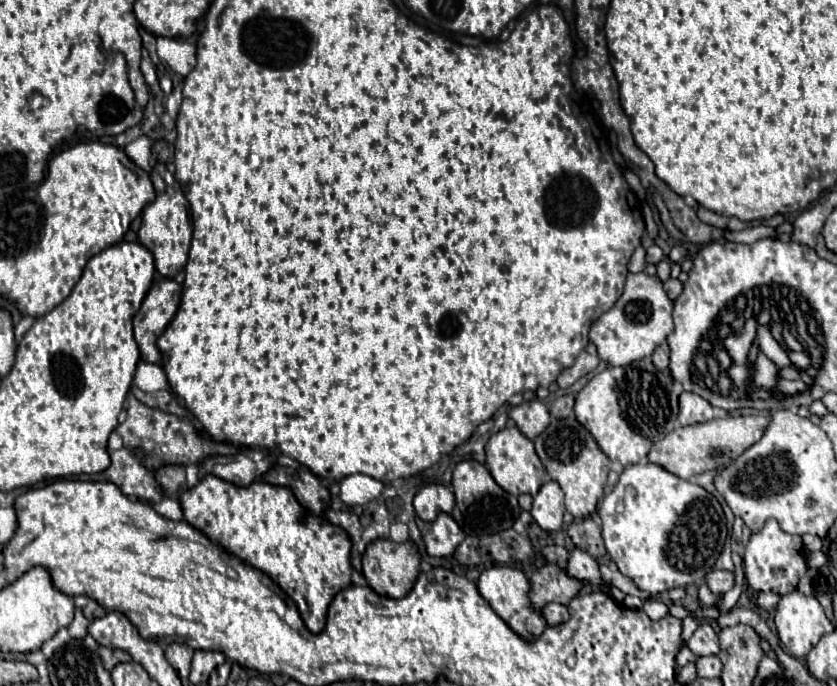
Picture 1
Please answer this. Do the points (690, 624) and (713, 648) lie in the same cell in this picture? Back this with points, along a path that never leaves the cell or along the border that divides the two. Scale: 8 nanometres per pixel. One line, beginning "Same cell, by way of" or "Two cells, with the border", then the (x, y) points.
Two cells, with the border (685, 644), (691, 639), (693, 633), (695, 633), (703, 621)

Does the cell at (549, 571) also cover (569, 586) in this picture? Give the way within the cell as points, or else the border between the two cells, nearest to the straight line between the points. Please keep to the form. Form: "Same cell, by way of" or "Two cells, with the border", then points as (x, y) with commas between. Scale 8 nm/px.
Same cell, by way of (563, 579)

